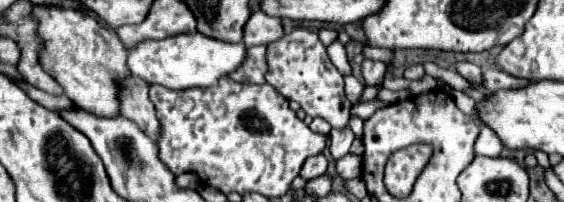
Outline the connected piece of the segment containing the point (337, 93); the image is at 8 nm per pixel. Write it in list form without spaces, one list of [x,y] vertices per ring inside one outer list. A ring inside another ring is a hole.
[[[295,29],[285,33],[281,39],[267,45],[267,73],[265,81],[277,89],[285,99],[297,101],[309,117],[321,117],[331,127],[343,129],[349,123],[351,103],[343,91],[343,75],[331,63],[325,45],[319,41],[317,33]]]

